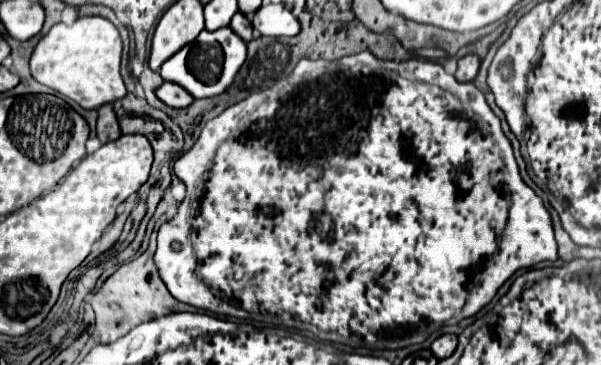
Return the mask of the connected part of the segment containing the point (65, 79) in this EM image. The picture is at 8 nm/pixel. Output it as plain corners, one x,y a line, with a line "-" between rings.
78,17
74,25
56,23
34,47
30,55
32,77
74,99
82,109
98,109
104,103
114,103
124,97
126,87
120,77
122,41
118,29
104,17

